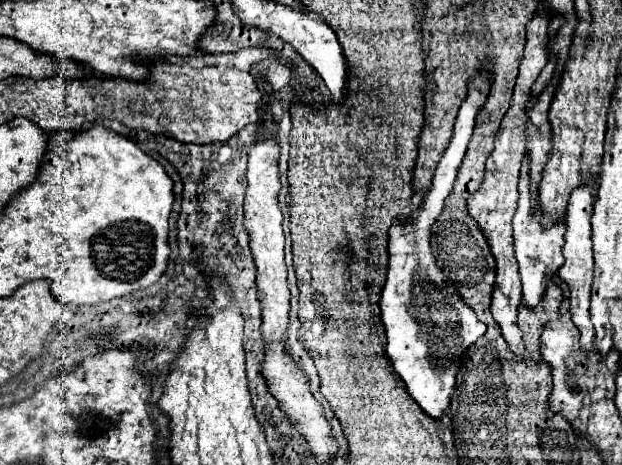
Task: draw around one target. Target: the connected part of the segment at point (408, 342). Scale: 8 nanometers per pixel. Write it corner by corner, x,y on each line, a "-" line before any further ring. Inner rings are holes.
487,73
469,83
469,93
459,109
451,143
435,169
433,185
423,201
423,207
411,215
413,223
393,225
389,229
389,271
379,301
381,321
387,335
387,355
399,377
405,381
407,393
427,415
435,419
447,411
449,397
455,387
455,375
447,375
447,365
459,363
467,347
473,345
487,329
485,323
481,323
461,301
455,287
445,279
429,245
429,229
441,215
443,201
453,189
457,167
461,165
473,133
475,115
487,97
487,85

